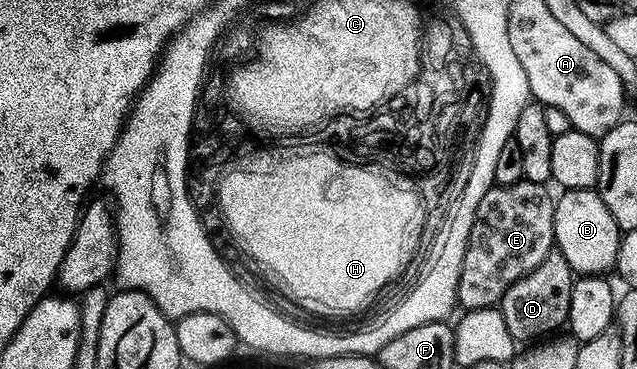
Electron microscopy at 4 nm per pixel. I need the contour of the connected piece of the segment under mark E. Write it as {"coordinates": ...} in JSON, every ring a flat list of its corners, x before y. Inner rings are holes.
{"coordinates":[[523,180,509,186,495,185,478,204,476,223,470,228,466,256,456,289,457,303,464,310,495,307,515,282,522,280,554,248,554,194,542,182]]}

